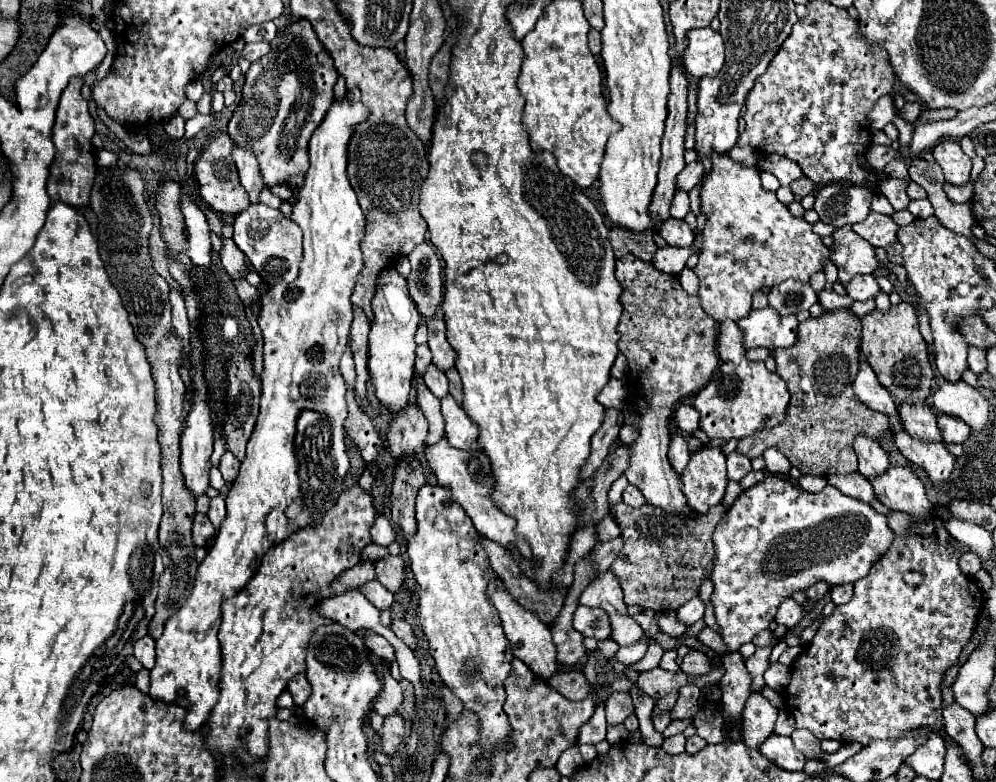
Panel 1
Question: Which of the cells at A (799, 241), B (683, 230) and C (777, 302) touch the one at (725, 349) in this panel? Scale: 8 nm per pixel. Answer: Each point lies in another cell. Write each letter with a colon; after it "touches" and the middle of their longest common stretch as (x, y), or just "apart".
A: touches (726, 319)
B: apart
C: apart

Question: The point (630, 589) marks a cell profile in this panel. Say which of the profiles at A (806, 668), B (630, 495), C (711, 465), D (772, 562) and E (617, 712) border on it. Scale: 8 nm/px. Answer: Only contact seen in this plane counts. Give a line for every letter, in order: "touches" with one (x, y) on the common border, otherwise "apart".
A: apart
B: touches (631, 506)
C: touches (708, 509)
D: touches (713, 542)
E: apart

